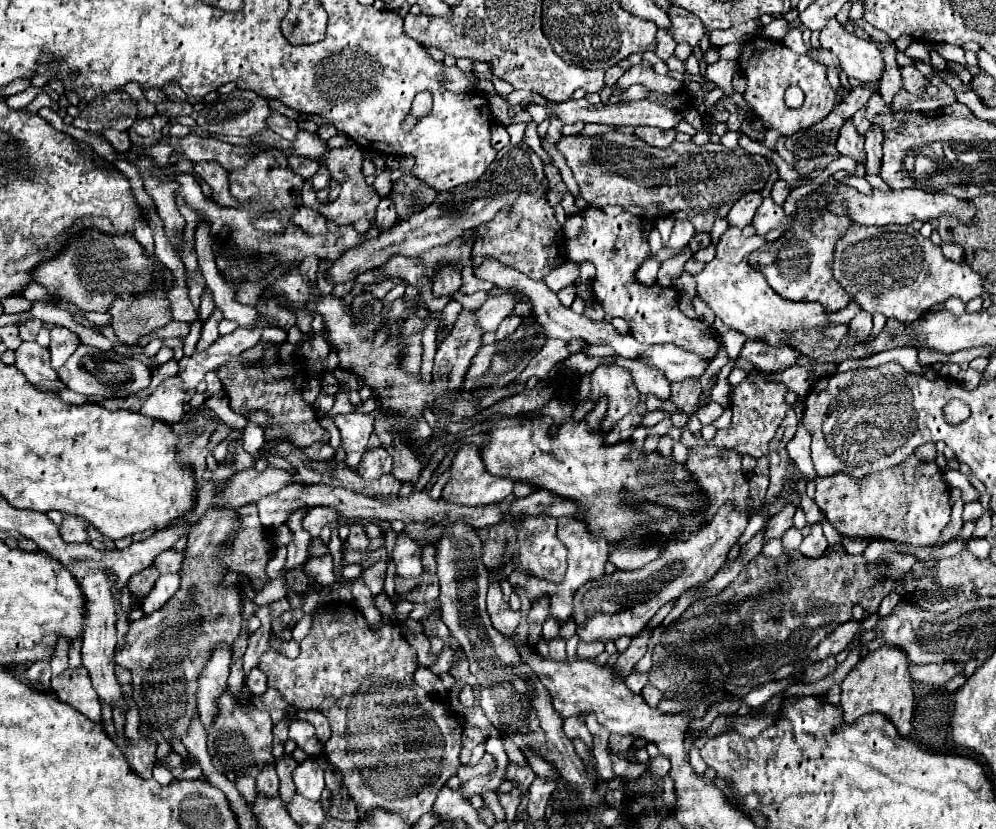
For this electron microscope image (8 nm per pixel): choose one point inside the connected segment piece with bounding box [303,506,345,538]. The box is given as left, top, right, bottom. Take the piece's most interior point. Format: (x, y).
(316, 517)

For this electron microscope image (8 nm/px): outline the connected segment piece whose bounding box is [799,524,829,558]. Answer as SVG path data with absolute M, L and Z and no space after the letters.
M815 524L813 530L811 530L811 534L803 538L799 550L801 550L805 556L809 556L809 558L817 558L817 556L821 556L821 554L827 550L827 546L829 546L829 544L827 544L827 540L825 540L825 536L823 536L823 532L821 532L821 524Z

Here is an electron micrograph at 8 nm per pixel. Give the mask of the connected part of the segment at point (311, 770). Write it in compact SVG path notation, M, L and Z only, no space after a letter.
M305 760L303 764L299 764L293 772L293 780L297 786L297 792L309 800L319 800L321 792L325 790L323 784L323 768L317 766L311 760Z

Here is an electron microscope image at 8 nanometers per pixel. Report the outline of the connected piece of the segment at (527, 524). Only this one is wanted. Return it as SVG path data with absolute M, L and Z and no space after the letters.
M549 514L525 516L521 528L515 528L513 522L485 526L479 530L479 536L483 540L483 562L491 570L495 570L501 564L503 556L503 562L513 560L515 566L519 566L523 572L535 574L539 578L561 582L565 576L567 548L561 544L561 540L557 540L557 520Z

